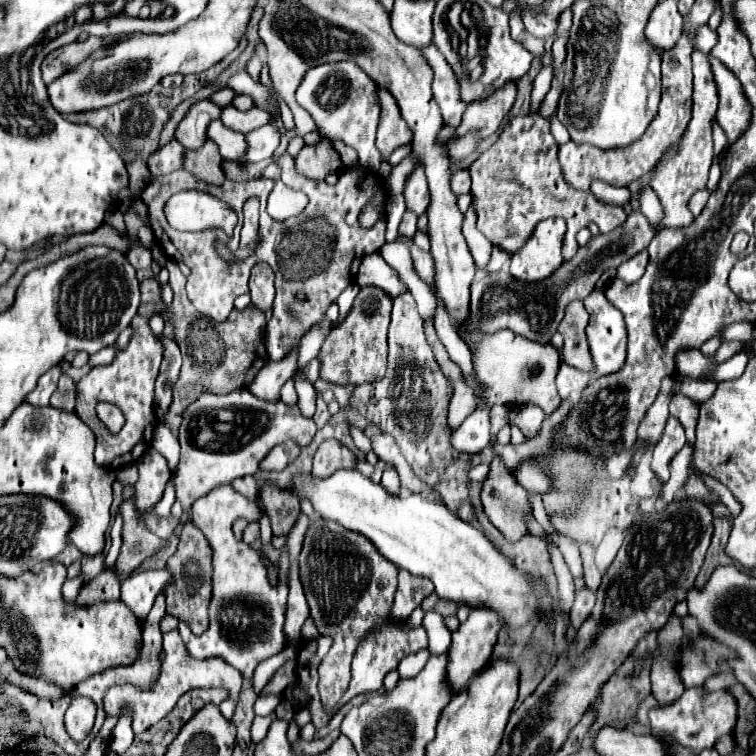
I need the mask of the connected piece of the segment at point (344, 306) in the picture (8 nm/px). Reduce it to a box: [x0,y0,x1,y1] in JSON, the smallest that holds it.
[331,284,358,328]

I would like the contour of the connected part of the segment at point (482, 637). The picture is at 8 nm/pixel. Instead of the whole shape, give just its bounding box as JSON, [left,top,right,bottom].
[446,608,502,694]

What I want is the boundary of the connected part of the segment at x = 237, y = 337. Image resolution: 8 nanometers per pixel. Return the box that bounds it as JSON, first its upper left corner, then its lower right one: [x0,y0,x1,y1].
[140,260,268,430]

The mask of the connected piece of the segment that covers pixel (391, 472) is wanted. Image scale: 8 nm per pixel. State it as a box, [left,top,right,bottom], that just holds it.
[382,468,400,494]

